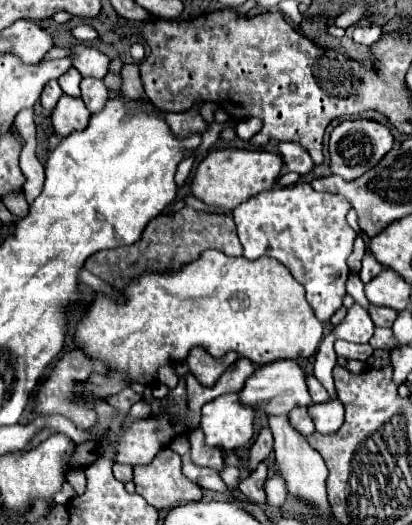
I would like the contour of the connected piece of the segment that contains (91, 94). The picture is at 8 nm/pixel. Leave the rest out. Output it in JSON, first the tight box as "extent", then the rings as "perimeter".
{"extent":[80,77,110,113],"perimeter":[[[92,77],[82,79],[80,89],[82,89],[82,101],[90,113],[100,111],[104,107],[106,99],[110,97],[110,91],[106,89],[102,79],[92,79]]]}

